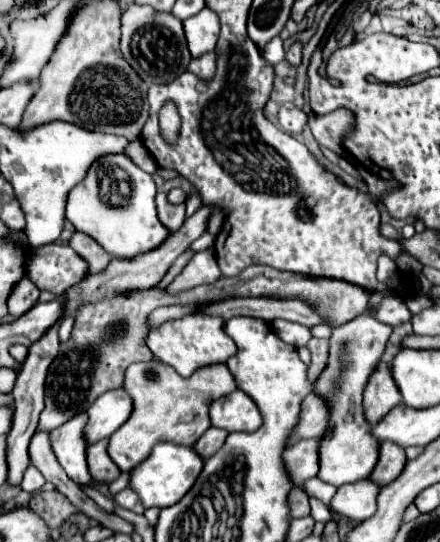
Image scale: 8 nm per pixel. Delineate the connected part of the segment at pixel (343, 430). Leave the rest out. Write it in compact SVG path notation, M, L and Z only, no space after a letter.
M360 315L350 323L334 327L330 337L328 363L320 373L320 377L312 383L314 387L312 391L320 399L324 399L330 409L330 427L326 429L318 445L320 453L318 479L334 487L366 479L372 473L372 467L376 465L378 443L376 439L372 439L370 433L372 427L366 423L362 415L362 391L380 363L390 333L392 327L380 323L370 315Z

